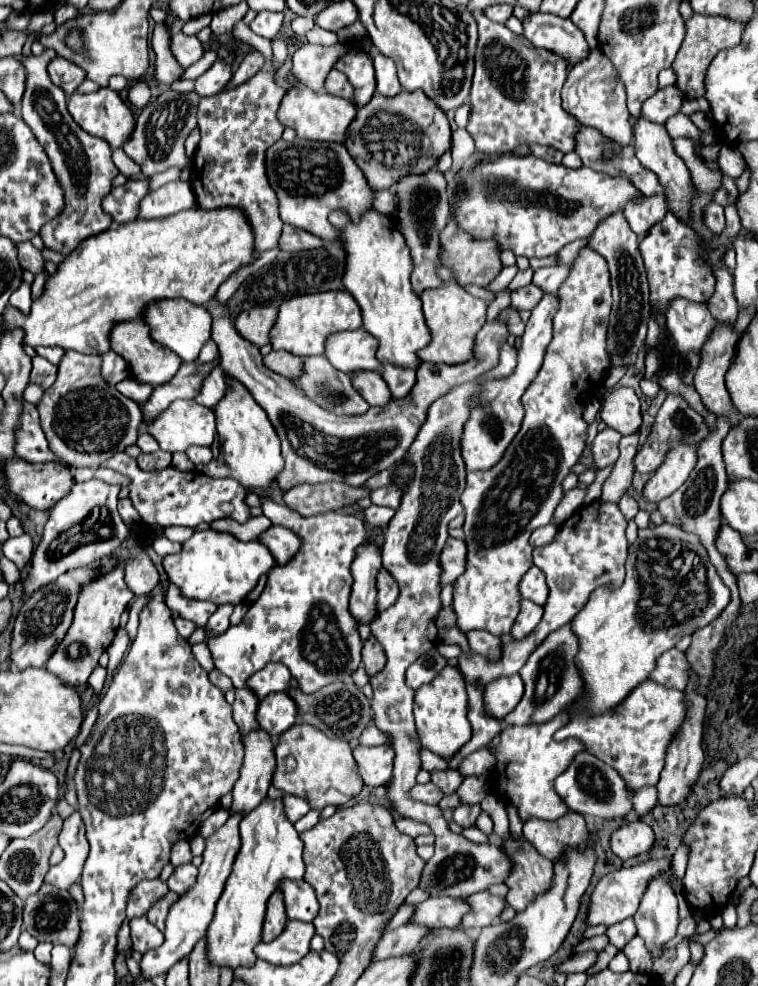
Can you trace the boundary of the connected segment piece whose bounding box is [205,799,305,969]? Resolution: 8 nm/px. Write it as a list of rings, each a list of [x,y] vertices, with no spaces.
[[[265,799],[257,809],[247,813],[239,823],[241,831],[241,849],[235,857],[233,871],[225,883],[223,895],[217,901],[217,909],[213,921],[207,929],[207,959],[211,965],[219,967],[249,967],[257,961],[255,945],[261,943],[263,921],[265,921],[265,907],[271,893],[281,885],[285,879],[303,879],[303,841],[299,833],[289,823],[283,813],[281,799],[269,801]]]

